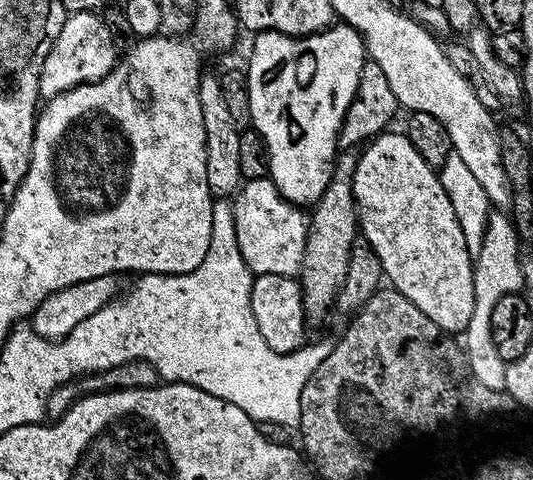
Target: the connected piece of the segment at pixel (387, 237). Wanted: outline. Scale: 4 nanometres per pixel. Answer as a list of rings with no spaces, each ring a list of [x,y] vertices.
[[[390,132],[379,133],[358,153],[358,166],[354,172],[354,201],[358,204],[358,227],[361,236],[378,257],[385,280],[393,288],[398,289],[424,311],[443,332],[449,335],[461,334],[474,310],[471,246],[466,244],[464,231],[456,219],[456,211],[452,211],[452,199],[448,199],[435,166],[429,165],[420,155],[420,151],[412,147],[405,132]]]

